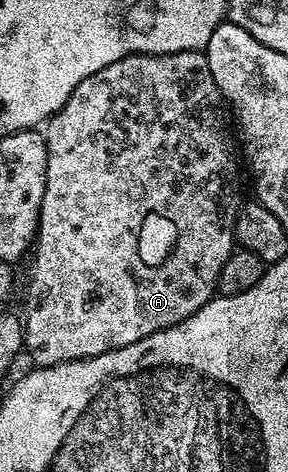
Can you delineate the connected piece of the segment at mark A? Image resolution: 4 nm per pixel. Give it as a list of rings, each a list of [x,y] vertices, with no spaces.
[[[200,49],[174,54],[124,54],[115,60],[115,64],[107,64],[107,68],[99,68],[99,72],[87,76],[78,84],[75,92],[71,92],[67,104],[63,104],[63,108],[49,119],[43,130],[47,148],[47,176],[41,218],[37,222],[35,249],[32,251],[29,311],[23,314],[23,350],[26,355],[29,353],[34,367],[58,366],[71,360],[94,358],[103,352],[135,344],[156,330],[178,326],[187,320],[187,316],[199,312],[199,308],[206,306],[215,297],[218,293],[217,278],[235,249],[235,220],[243,201],[241,178],[237,175],[239,150],[233,147],[232,133],[227,103],[215,84],[215,76],[211,76],[209,58]]]

